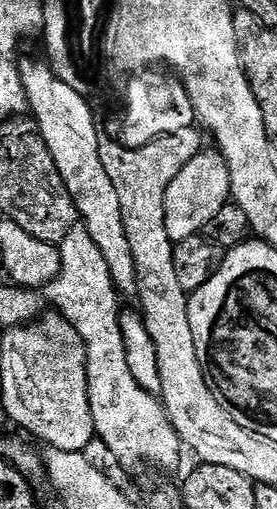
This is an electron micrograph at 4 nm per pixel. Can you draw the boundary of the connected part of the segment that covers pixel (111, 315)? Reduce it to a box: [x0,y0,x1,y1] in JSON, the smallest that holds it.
[44,222,184,470]

